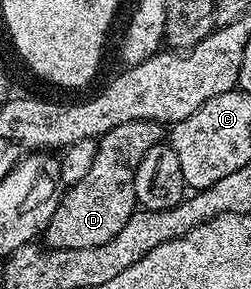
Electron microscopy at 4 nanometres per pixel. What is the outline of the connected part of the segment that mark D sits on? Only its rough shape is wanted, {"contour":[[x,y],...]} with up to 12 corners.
{"contour":[[154,121],[98,138],[41,234],[49,249],[109,243],[137,212],[141,159],[164,140]]}

